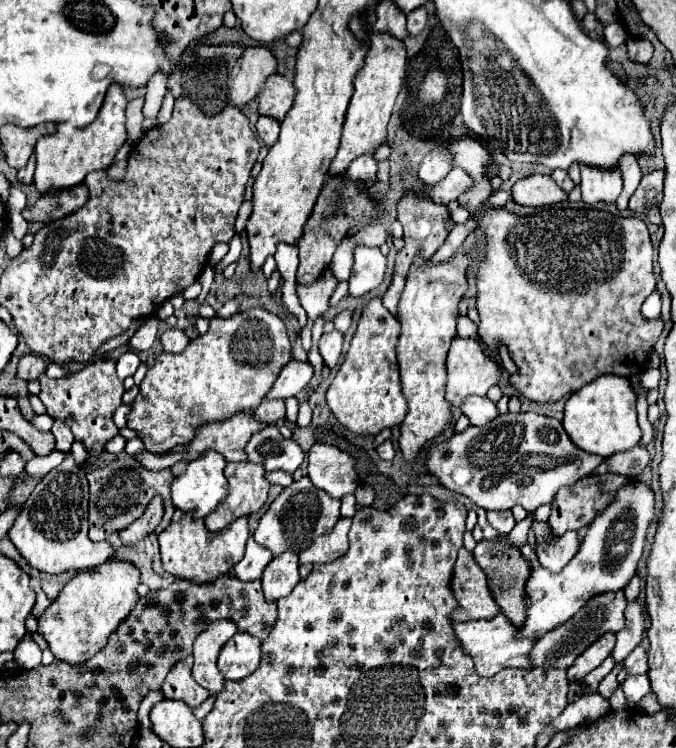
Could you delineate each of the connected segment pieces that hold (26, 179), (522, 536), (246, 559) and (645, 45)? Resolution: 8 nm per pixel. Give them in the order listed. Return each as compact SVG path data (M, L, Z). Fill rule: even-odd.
M32 155L30 161L28 161L28 165L26 165L24 169L18 171L18 181L20 181L20 183L24 183L24 185L32 185L32 179L34 179L34 161L36 161L36 157Z
M528 513L526 519L522 519L520 523L516 523L516 527L506 535L508 543L518 545L518 547L522 547L524 543L528 543L528 529L530 529L532 521L534 521L534 517L532 517L532 513Z
M254 539L248 541L246 545L246 553L240 559L240 563L236 563L234 573L240 581L254 581L262 577L264 567L268 565L268 561L272 561L272 553L268 553L268 549L256 545Z
M628 39L628 55L630 59L636 59L638 63L648 63L654 53L654 47L648 39Z

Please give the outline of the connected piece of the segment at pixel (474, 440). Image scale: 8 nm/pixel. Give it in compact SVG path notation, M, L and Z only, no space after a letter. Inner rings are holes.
M502 413L492 425L476 427L470 425L466 431L454 435L452 439L438 443L428 453L428 469L434 473L440 483L456 491L460 495L466 495L474 505L482 509L512 509L516 505L524 507L526 511L534 511L540 505L552 505L556 499L558 489L576 485L582 477L588 477L600 463L606 459L600 455L586 453L578 449L568 433L564 431L562 423L558 419L540 415L540 413Z

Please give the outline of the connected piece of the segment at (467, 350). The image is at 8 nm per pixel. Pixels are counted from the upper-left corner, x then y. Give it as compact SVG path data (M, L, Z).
M456 337L452 341L452 347L448 351L448 359L446 359L446 401L454 407L460 407L470 395L486 395L490 387L500 383L500 365L496 363L496 359L492 355L488 355L484 351L484 347L480 343L472 343L466 339Z

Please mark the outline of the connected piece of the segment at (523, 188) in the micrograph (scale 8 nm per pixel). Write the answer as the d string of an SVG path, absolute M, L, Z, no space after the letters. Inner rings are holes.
M530 175L514 183L512 199L524 207L548 207L568 199L550 175Z

